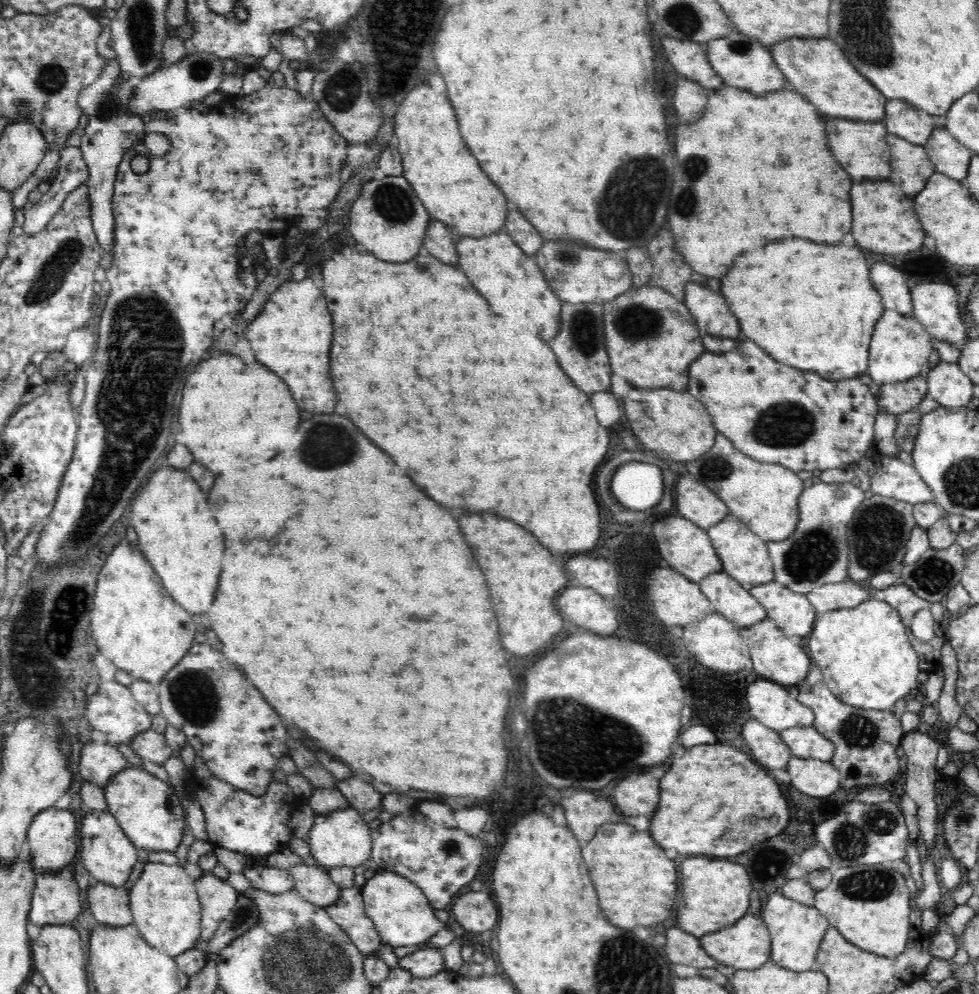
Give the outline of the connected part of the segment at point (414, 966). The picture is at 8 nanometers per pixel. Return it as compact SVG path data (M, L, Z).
M421 947L416 952L400 958L400 967L418 978L430 978L430 975L445 971L445 961L439 950Z

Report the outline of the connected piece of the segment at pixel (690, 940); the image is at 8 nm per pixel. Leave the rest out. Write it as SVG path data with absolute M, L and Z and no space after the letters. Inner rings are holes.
M680 927L666 930L664 954L666 954L666 960L674 964L685 964L698 970L715 968L718 964L706 955L706 951L702 950L702 945L696 936Z

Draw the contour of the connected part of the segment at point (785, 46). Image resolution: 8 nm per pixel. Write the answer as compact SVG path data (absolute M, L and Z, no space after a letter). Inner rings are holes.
M792 37L768 47L771 58L789 88L800 93L826 117L862 121L882 121L886 118L885 104L888 99L875 90L850 64L842 50L826 38Z

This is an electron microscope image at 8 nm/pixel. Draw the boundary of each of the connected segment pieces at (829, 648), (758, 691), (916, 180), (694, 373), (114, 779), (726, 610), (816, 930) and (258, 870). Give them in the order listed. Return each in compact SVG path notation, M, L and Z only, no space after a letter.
M870 597L866 598L866 602L858 603L858 606L828 611L824 616L817 616L811 633L805 638L805 647L811 662L822 671L823 682L838 700L853 707L888 710L896 702L903 703L904 696L910 690L922 689L918 674L923 666L910 637L909 629L899 612L885 601Z
M762 679L746 686L748 712L772 730L812 727L813 712L786 692L784 686Z
M888 132L887 150L891 166L888 179L900 186L907 195L914 196L918 190L922 190L927 178L935 173L926 149Z
M740 336L737 339L737 347L735 349L718 353L704 351L698 358L694 358L687 368L687 390L705 406L717 432L732 442L734 448L746 453L749 458L757 462L784 466L793 472L801 472L802 470L812 472L817 469L823 472L827 469L853 468L861 457L867 456L870 458L870 455L875 450L871 442L874 436L874 422L876 422L875 418L878 414L877 400L875 394L868 388L868 385L860 383L858 378L824 379L814 371L800 370L784 362L778 362L770 357L769 354L763 352L758 345L754 344L754 341L746 339L744 336Z
M124 767L112 775L103 788L108 810L116 817L126 836L136 848L147 851L175 852L184 834L186 803L176 796L173 787L139 767Z
M720 571L699 580L703 592L716 613L741 627L751 627L767 618L766 609L728 573Z
M770 894L761 908L760 919L770 936L770 961L790 971L808 971L815 967L815 958L829 922L814 906L806 906L780 894Z
M254 865L246 867L241 873L250 880L252 887L258 887L268 893L281 893L294 889L294 881L289 871L266 865Z

